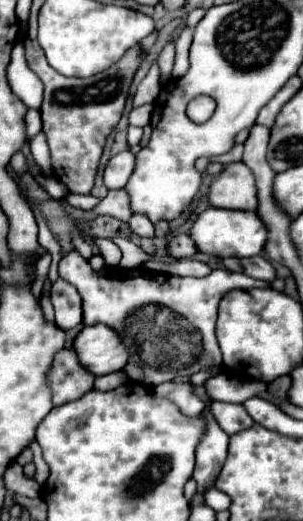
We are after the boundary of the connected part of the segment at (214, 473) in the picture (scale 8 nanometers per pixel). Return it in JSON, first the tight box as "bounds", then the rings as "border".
{"bounds":[193,407,227,505],"border":[[[207,407],[203,415],[207,417],[207,433],[197,449],[197,465],[193,471],[193,479],[197,481],[197,495],[193,499],[193,505],[203,503],[203,497],[201,497],[203,491],[215,485],[227,457],[227,435],[217,425],[217,421],[213,419]]]}

